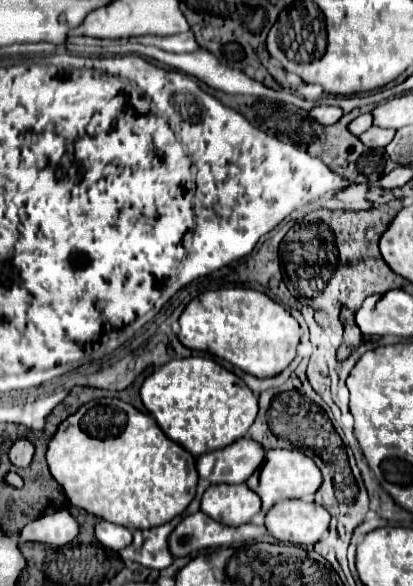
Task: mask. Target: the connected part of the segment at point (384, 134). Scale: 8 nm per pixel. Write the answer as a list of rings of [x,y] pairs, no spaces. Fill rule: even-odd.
[[[372,126],[372,128],[368,128],[368,130],[360,136],[360,140],[362,140],[368,148],[384,148],[384,146],[394,138],[394,134],[396,134],[396,130],[384,130],[384,128]]]

